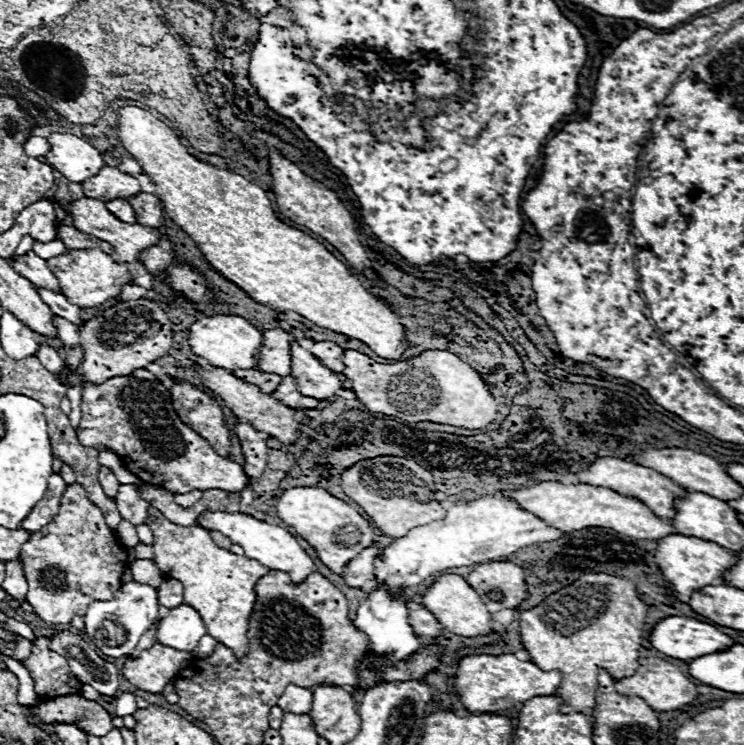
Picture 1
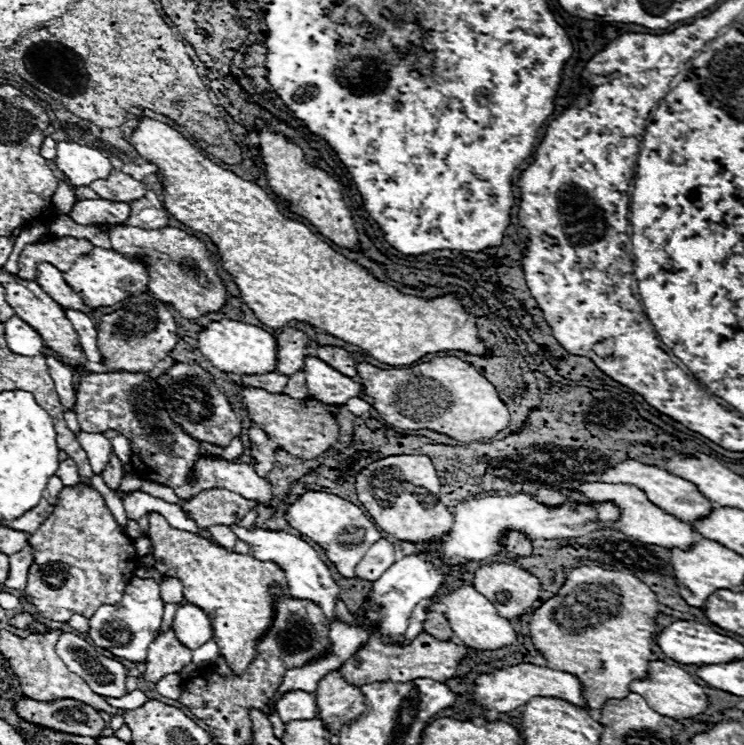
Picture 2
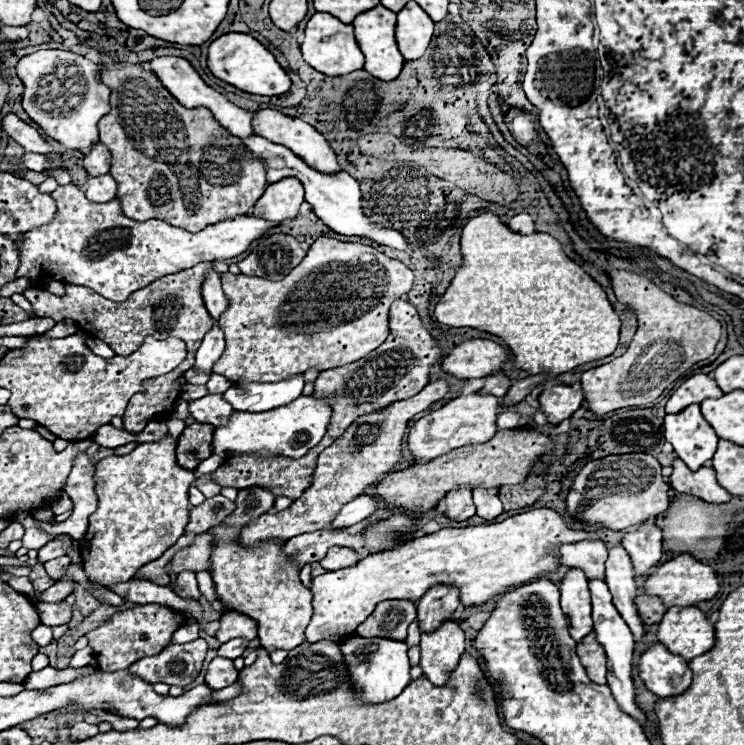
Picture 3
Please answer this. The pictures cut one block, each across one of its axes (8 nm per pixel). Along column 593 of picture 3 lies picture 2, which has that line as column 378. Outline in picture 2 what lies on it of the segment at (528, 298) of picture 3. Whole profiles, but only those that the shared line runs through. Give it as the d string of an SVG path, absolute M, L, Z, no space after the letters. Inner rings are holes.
M142 116L140 126L132 134L132 146L142 158L158 166L164 186L164 208L184 226L204 232L210 238L210 242L216 246L224 270L232 274L234 282L238 284L242 300L264 326L276 330L292 320L304 322L366 350L372 358L390 366L410 366L426 354L442 350L462 350L470 356L484 358L492 356L492 352L478 338L476 316L462 306L462 300L456 294L418 298L402 294L394 286L374 278L366 268L346 258L344 254L338 254L318 236L314 236L308 226L286 218L266 190L254 182L242 180L234 172L224 170L202 156L188 142L188 138L184 138L174 128Z

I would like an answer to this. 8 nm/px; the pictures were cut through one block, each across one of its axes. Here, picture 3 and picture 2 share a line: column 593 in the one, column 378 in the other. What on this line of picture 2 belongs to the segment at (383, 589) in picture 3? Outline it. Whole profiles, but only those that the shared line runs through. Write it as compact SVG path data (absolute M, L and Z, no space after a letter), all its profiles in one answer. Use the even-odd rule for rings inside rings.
M306 492L296 502L292 502L286 510L286 520L292 528L320 544L328 556L328 560L336 566L336 570L344 578L354 578L354 570L362 560L366 548L380 540L380 532L366 518L366 514L352 502L342 500L328 492Z

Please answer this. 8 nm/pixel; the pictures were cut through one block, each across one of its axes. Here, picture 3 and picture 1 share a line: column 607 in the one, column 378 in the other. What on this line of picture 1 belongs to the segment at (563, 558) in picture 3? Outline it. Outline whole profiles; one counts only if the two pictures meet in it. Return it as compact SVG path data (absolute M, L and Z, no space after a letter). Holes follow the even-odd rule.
M378 544L362 550L350 564L346 566L342 578L348 586L368 586L374 580L374 560L382 556L382 548Z

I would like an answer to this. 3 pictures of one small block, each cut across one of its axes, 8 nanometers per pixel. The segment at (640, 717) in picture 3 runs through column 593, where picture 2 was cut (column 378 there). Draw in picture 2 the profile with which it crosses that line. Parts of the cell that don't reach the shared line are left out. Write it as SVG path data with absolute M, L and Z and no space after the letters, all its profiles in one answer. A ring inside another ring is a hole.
M436 554L404 556L402 560L394 562L382 574L382 578L372 584L372 610L368 612L368 618L380 620L378 632L382 636L392 636L400 644L410 644L414 636L422 632L430 600L434 600L438 590L444 586L446 576L452 572L452 568L452 562L442 562Z

